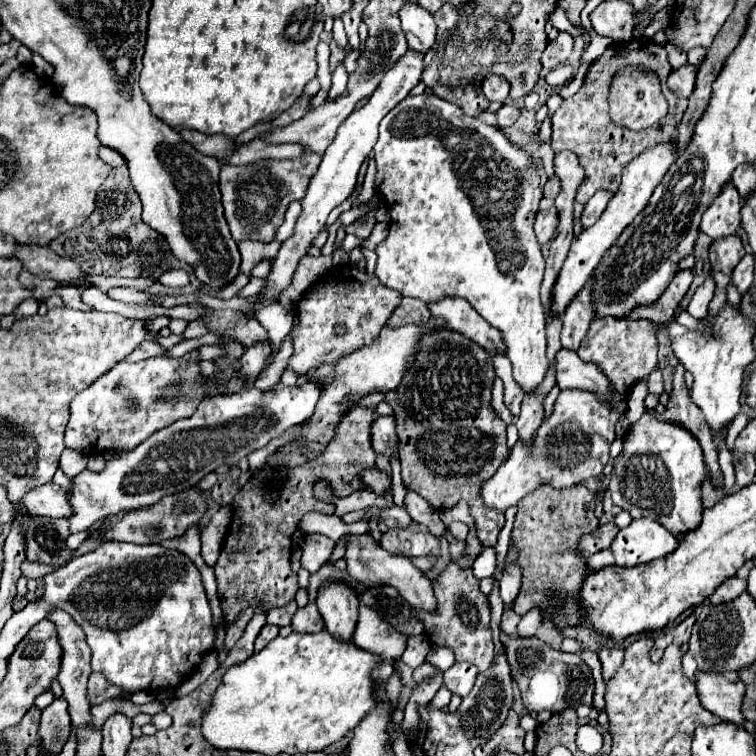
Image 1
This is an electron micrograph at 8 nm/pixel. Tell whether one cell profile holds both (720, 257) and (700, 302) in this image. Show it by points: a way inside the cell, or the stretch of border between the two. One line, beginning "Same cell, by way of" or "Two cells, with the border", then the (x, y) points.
Two cells, with the border (710, 274), (713, 276), (714, 279), (713, 300), (711, 301), (711, 303), (709, 303), (710, 317)

